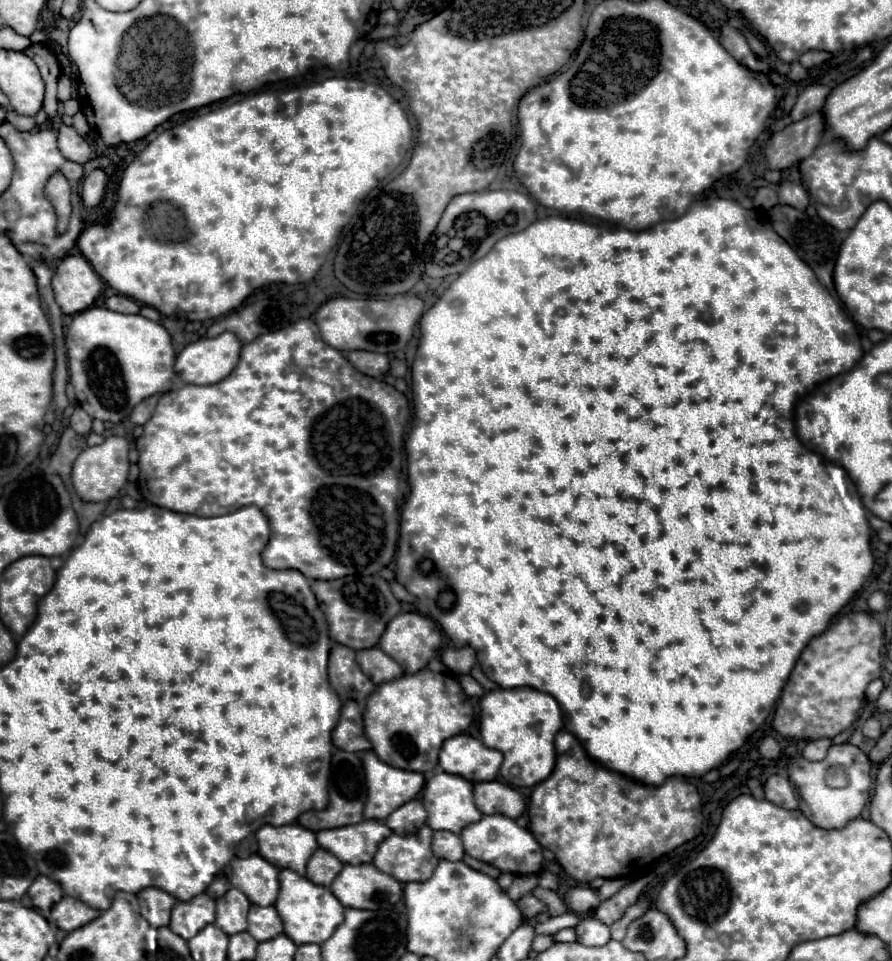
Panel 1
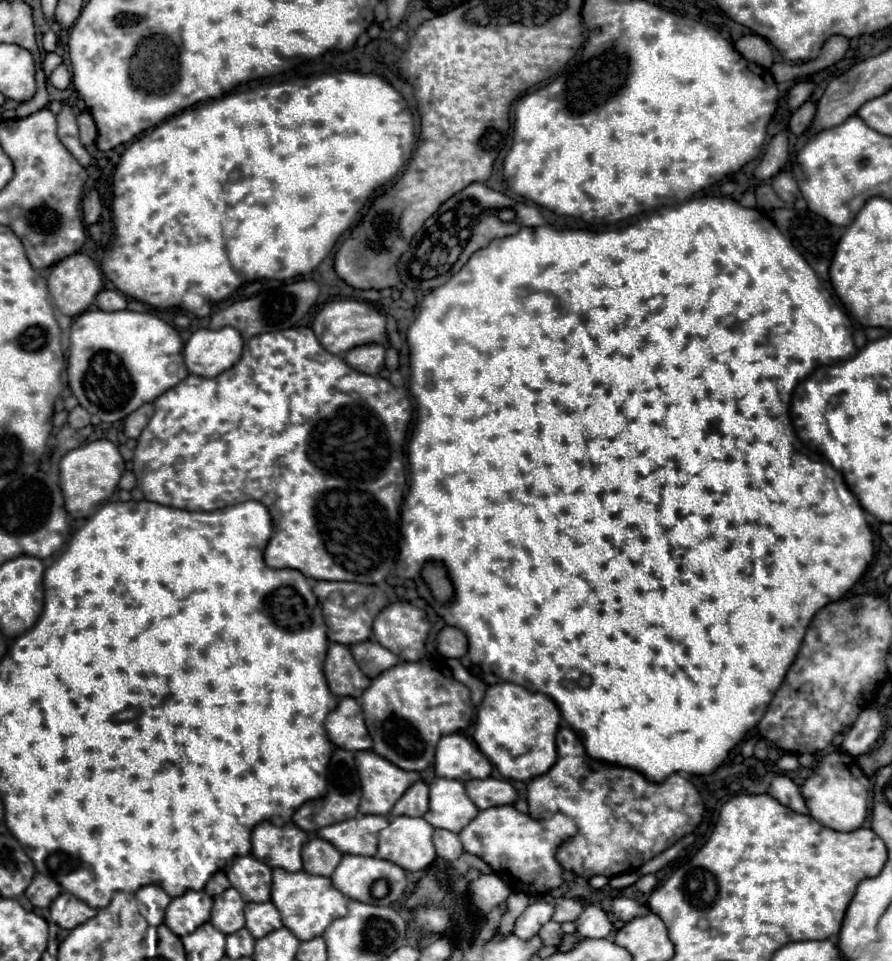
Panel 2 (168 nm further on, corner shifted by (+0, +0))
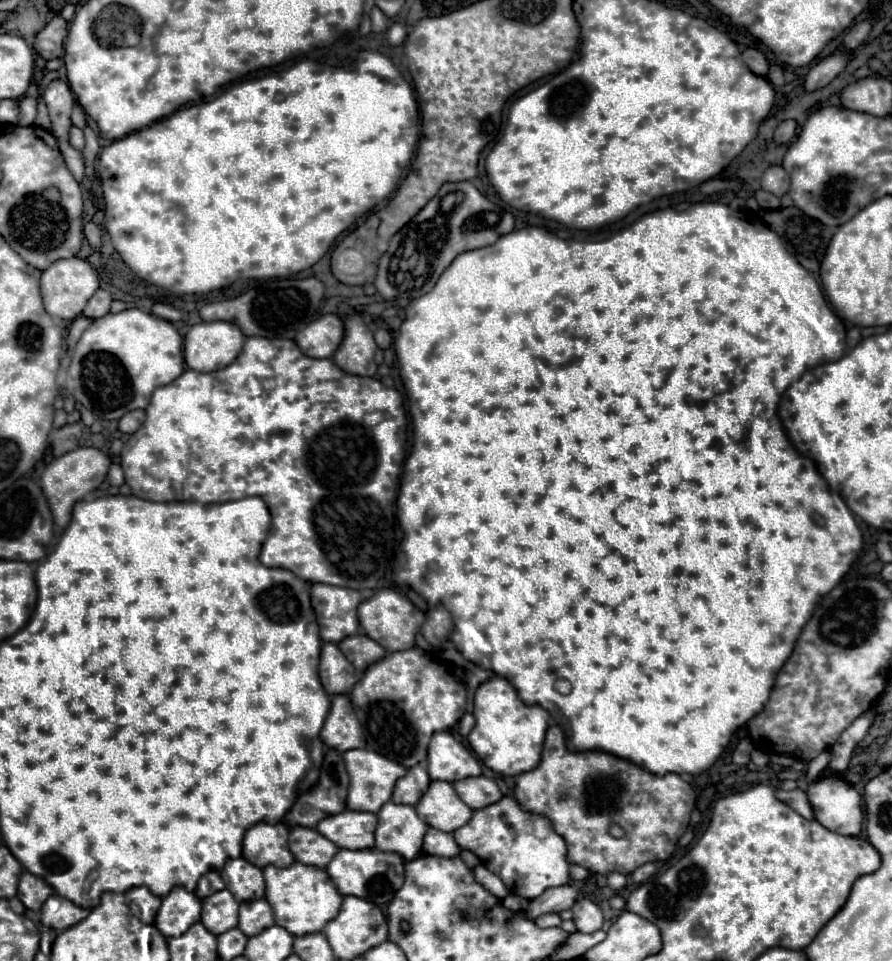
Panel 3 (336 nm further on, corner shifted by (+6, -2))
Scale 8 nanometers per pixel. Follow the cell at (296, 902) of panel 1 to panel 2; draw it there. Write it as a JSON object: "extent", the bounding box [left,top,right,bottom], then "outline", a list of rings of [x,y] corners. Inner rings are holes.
{"extent":[272,869,348,941],"outline":[[[274,869],[272,871],[272,903],[276,903],[276,909],[282,915],[284,927],[288,927],[300,941],[320,937],[336,917],[344,917],[348,913],[346,909],[348,899],[332,885],[332,879],[322,875],[310,875],[306,871],[290,873],[284,869]]]}

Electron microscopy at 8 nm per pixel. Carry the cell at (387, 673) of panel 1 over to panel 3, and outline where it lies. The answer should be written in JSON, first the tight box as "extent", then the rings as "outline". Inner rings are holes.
{"extent":[338,635,386,671],"outline":[[[366,635],[346,637],[344,641],[338,643],[338,647],[346,655],[346,659],[356,667],[356,671],[364,671],[370,665],[374,665],[374,661],[380,661],[382,657],[386,657],[386,651]]]}

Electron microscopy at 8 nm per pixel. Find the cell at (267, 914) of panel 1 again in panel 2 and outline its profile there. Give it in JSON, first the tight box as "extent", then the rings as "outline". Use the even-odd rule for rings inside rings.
{"extent":[244,903,282,939],"outline":[[[248,903],[244,909],[246,915],[246,929],[252,933],[252,937],[260,939],[270,931],[276,931],[282,927],[280,913],[276,911],[274,903]]]}

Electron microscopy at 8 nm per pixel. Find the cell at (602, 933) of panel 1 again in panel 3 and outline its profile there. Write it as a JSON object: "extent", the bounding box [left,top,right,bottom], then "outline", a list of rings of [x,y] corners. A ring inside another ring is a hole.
{"extent":[572,899,602,933],"outline":[[[580,899],[572,907],[574,923],[580,933],[594,933],[602,929],[602,911],[598,905],[594,905],[590,899]]]}

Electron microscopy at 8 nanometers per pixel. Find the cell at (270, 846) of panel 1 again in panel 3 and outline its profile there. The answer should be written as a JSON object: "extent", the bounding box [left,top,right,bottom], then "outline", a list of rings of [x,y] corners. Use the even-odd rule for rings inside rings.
{"extent":[242,823,294,869],"outline":[[[256,823],[244,835],[242,857],[246,857],[252,865],[258,865],[260,869],[266,865],[292,865],[294,855],[288,849],[288,827],[284,823]]]}

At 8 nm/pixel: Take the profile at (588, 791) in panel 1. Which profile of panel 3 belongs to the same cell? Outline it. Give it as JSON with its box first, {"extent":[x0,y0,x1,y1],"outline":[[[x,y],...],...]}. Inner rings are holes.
{"extent":[514,727,696,875],"outline":[[[550,727],[546,731],[542,761],[536,769],[522,773],[518,777],[514,795],[524,811],[546,815],[552,821],[556,833],[560,833],[568,845],[568,861],[570,863],[576,863],[576,865],[580,865],[592,873],[600,873],[600,875],[608,875],[612,871],[628,875],[644,863],[656,863],[656,861],[668,859],[674,853],[676,843],[682,837],[684,829],[688,827],[690,813],[696,803],[694,789],[686,781],[682,781],[676,773],[658,777],[630,761],[618,759],[608,753],[600,753],[600,751],[572,753],[572,751],[568,751],[566,743],[564,743],[564,733],[560,727]],[[612,823],[616,823],[624,829],[622,837],[610,835]]]}

